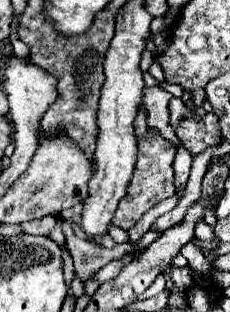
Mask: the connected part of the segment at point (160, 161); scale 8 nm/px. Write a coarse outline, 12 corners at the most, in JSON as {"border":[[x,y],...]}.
{"border":[[151,131],[113,223],[129,231],[175,195],[175,149]]}

